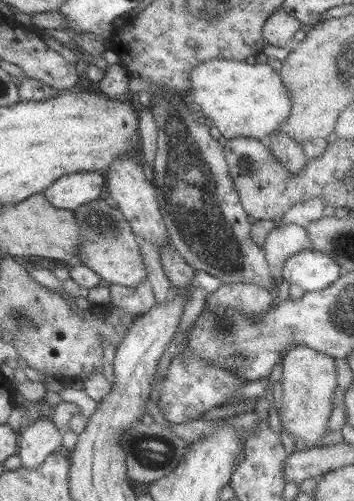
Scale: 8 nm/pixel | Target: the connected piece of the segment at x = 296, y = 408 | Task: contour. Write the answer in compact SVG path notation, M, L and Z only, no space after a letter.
M293 345L282 354L281 358L281 374L280 384L282 385L281 406L277 415L280 419L281 426L294 438L301 439L306 447L314 447L321 445L318 440L327 433L326 420L329 413L333 410L331 407L331 397L336 387L336 368L334 360L331 356L324 355L305 345Z

